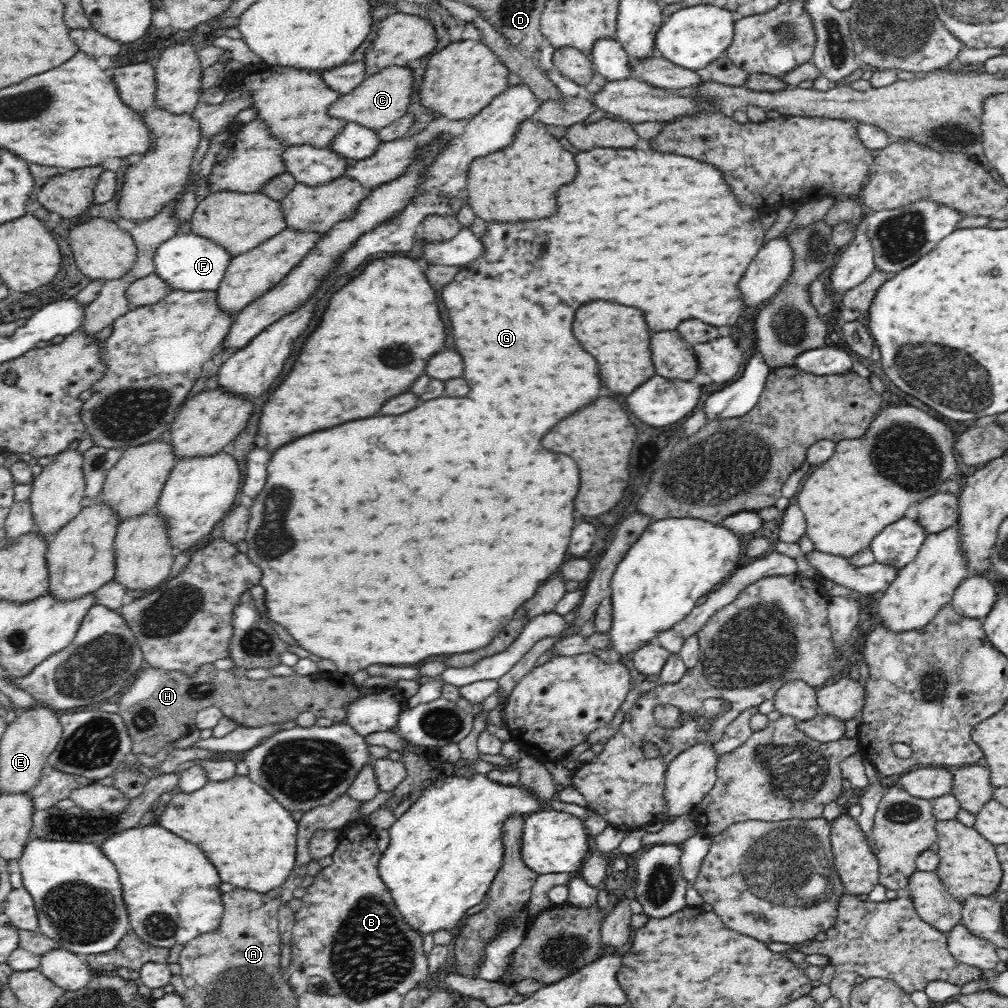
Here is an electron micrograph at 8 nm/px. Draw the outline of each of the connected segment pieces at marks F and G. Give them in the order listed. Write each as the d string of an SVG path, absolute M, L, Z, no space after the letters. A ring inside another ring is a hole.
M181 233L160 244L155 252L155 272L171 286L180 291L216 291L220 286L227 266L234 260L226 248L199 234Z
M593 148L575 154L575 160L578 164L578 176L572 184L560 188L558 214L554 218L538 220L538 222L536 220L534 222L516 222L516 224L492 221L488 227L488 233L481 238L485 248L484 258L460 267L456 280L442 288L442 302L444 302L444 306L448 310L448 318L452 322L452 336L456 342L456 352L464 356L464 378L472 388L470 398L488 400L492 404L496 404L496 402L502 404L504 400L508 400L514 394L514 400L516 398L524 400L524 408L526 406L532 408L530 410L532 420L534 420L532 432L536 432L536 438L542 438L544 434L548 434L550 428L554 428L560 420L572 416L572 412L584 408L586 404L596 400L602 392L600 368L596 364L596 358L592 358L580 346L576 336L572 334L572 320L574 320L576 308L580 308L584 302L590 302L590 300L608 300L608 302L618 302L618 304L626 304L626 306L636 306L644 312L648 328L654 332L674 330L682 320L688 320L688 318L700 318L712 326L730 326L730 324L738 322L738 318L746 310L742 304L742 300L744 300L742 292L736 286L738 286L742 274L746 272L748 264L756 256L756 252L762 248L764 234L766 234L766 230L762 228L762 216L758 214L758 210L748 204L740 204L736 200L734 192L730 192L726 180L722 178L722 172L712 164L702 164L688 156L658 152L652 148L646 150ZM522 226L528 226L524 230L528 230L526 242L530 242L530 248L534 248L534 244L536 244L536 266L532 264L532 258L534 258L532 250L530 248L526 250L524 244L522 244L522 248L518 248L512 242L512 240L522 240L520 238Z

